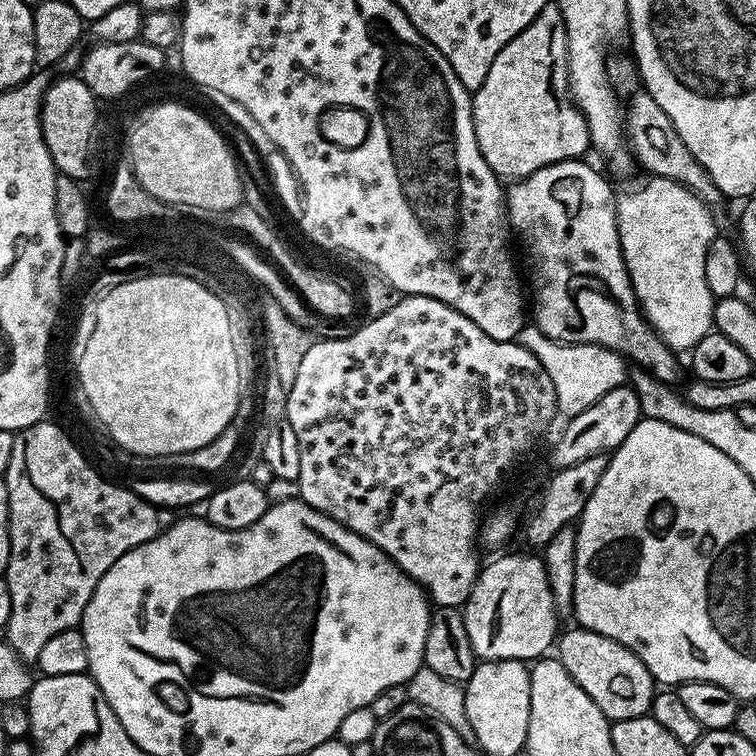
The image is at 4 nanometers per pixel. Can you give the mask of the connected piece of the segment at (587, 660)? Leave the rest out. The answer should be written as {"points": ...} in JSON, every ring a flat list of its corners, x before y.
{"points":[[572,626,569,632,561,631,554,644,554,652,560,664,566,666,566,674,590,694,590,702,609,722,647,716,652,710,654,681,650,670,626,646,614,642,589,628]]}

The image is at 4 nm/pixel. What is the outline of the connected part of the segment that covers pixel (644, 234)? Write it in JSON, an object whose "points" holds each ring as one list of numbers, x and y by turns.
{"points":[[648,176,645,181,633,192,621,191,617,195,616,221,620,249,632,280,632,289,640,301,640,311,652,329,660,333,660,337,673,350,690,350,714,328,712,315,716,309,716,300,710,294,710,286,706,286,706,250,718,234,716,220,712,217,713,209,686,186,661,176]]}

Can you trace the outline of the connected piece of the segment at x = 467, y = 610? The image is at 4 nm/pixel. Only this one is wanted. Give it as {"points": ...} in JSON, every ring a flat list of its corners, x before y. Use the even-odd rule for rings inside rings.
{"points":[[539,555,500,556,483,565,462,605,470,646,481,661,535,662,553,647,558,636,558,613,550,594,550,580]]}

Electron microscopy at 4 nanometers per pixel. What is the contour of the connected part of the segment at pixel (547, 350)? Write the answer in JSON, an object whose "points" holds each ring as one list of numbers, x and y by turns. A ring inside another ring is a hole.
{"points":[[526,326,520,331,518,342,550,374,550,382,554,382,556,395,556,411,561,417,571,418,582,414,589,406,594,406,602,394,623,385,626,380,626,364,616,353,597,344,560,344,556,340,546,338,535,326]]}

